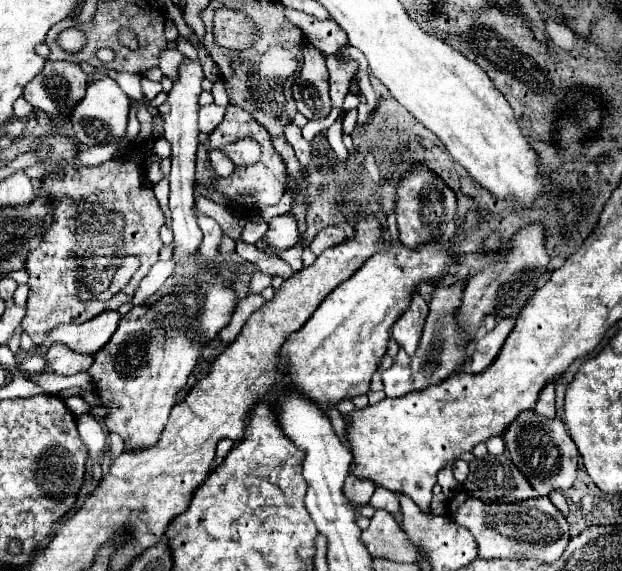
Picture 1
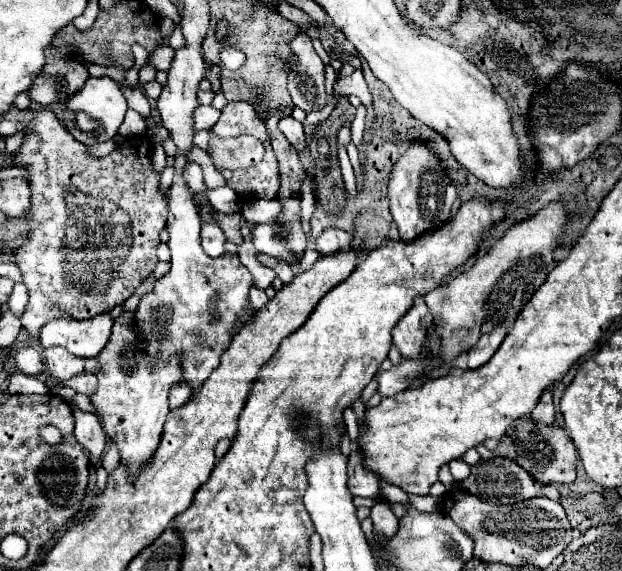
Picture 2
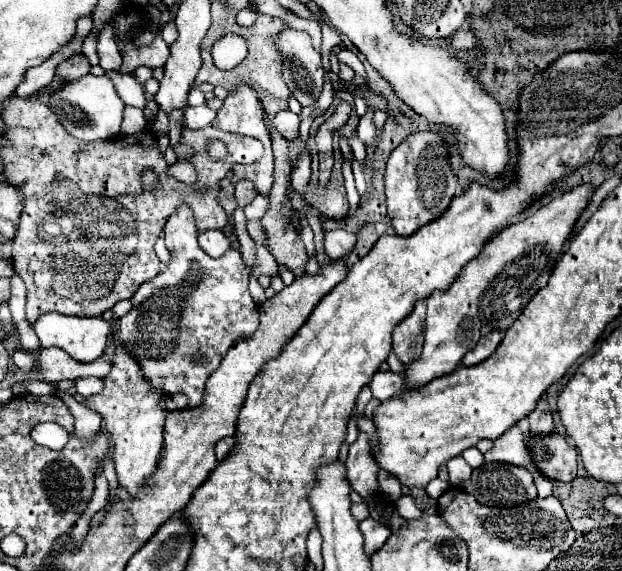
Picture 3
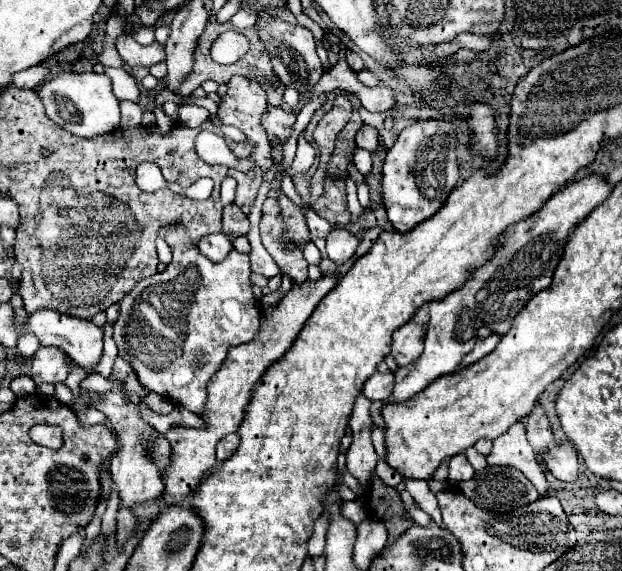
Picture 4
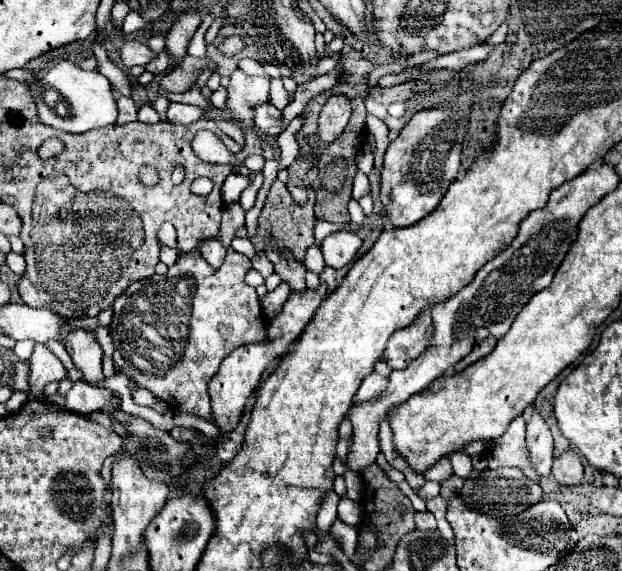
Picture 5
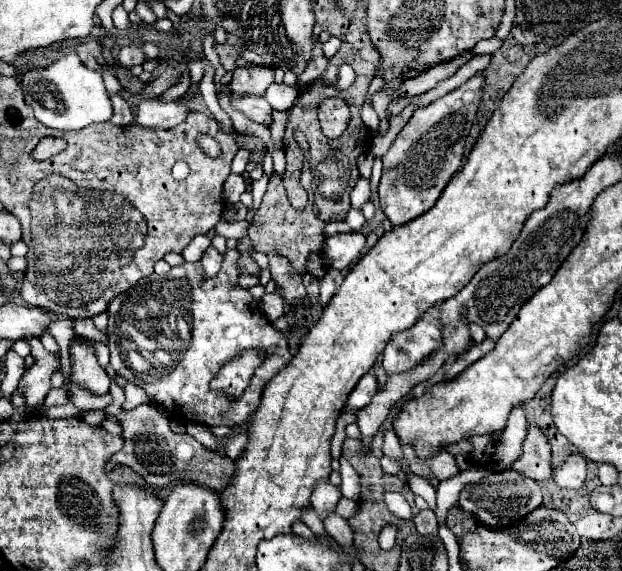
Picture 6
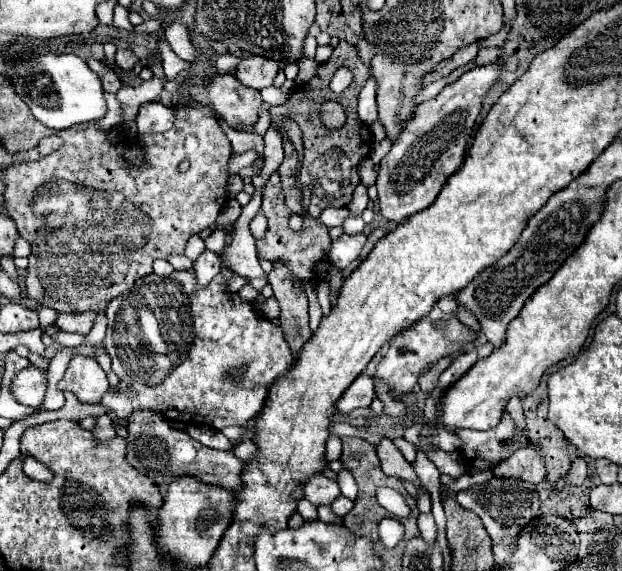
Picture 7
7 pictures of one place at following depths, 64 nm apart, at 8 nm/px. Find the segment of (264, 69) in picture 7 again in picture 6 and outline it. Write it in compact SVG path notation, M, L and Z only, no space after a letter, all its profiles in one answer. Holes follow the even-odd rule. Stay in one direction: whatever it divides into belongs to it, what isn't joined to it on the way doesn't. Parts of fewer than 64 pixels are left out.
M256 66L254 70L236 68L232 72L230 92L234 96L264 96L266 88L272 82L274 82L274 72L272 70L262 70L260 66Z

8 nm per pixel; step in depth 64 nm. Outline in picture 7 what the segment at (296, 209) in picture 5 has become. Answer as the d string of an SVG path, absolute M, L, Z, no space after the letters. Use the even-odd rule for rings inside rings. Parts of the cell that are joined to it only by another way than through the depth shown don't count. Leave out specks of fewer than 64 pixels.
M274 172L274 174L270 176L270 180L266 182L262 212L264 212L264 216L268 218L268 230L266 230L264 238L256 240L258 256L262 256L262 258L266 258L266 260L270 260L270 262L282 260L292 274L296 274L298 278L310 278L314 284L328 280L330 286L332 286L332 292L336 294L336 292L340 290L344 278L342 278L340 270L334 268L334 266L330 264L330 260L328 260L328 250L330 250L328 228L326 228L318 218L312 218L312 216L308 216L306 212L302 212L302 218L304 218L302 230L298 230L298 232L290 230L288 218L292 216L292 212L290 212L290 208L284 204L284 192L282 192L282 186L280 186L280 176L278 176L278 172Z

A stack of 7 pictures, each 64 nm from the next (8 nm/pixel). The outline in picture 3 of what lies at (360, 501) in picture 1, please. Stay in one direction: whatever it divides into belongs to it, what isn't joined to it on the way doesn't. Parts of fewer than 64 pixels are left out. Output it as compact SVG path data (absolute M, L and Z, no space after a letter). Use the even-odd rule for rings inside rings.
M358 434L358 440L350 446L346 460L348 482L354 492L362 498L370 498L378 492L378 464L370 450L370 440L366 434Z

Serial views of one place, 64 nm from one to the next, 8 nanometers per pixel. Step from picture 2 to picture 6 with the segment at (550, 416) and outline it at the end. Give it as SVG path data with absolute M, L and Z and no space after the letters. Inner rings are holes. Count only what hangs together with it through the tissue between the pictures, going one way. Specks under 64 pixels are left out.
M528 426L522 458L516 460L512 464L512 468L516 472L520 472L522 476L540 482L540 480L550 478L550 474L552 474L550 458L552 458L552 448L550 448L544 432L540 432L540 428L536 428L536 426Z

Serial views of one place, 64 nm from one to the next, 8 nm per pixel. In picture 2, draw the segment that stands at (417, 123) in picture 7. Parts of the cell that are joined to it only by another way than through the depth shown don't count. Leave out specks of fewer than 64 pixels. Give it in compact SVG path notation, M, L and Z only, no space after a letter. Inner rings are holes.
M422 142L410 146L406 154L394 164L392 178L388 184L390 212L398 226L400 240L412 242L418 236L444 226L452 216L452 206L456 202L456 196L458 190L452 186L444 168L440 166L438 158L430 152L430 148Z

